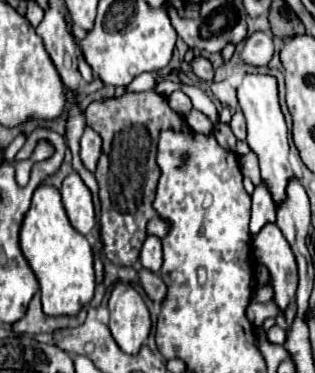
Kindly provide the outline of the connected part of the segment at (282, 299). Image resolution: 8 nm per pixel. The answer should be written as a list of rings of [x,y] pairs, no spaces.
[[[267,222],[253,238],[253,254],[257,258],[257,262],[265,264],[271,272],[271,286],[275,290],[275,302],[279,308],[287,308],[289,302],[295,298],[295,290],[297,290],[297,262],[295,262],[295,254],[287,242],[287,238],[283,236],[283,232],[279,230],[279,226],[275,222]]]

